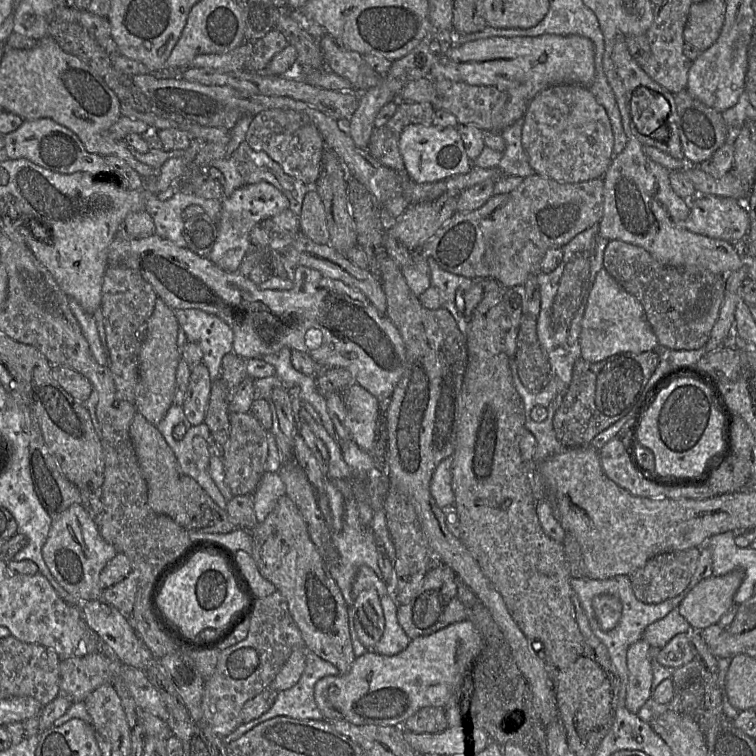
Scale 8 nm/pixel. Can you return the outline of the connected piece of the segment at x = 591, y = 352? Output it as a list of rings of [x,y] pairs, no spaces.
[[[603,267],[597,274],[588,296],[579,336],[581,357],[600,362],[622,352],[643,353],[656,349],[658,339],[648,323],[642,304]]]

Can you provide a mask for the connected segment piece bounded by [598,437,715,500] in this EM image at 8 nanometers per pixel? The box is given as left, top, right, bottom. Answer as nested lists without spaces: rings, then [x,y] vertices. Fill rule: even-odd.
[[[615,437],[599,449],[598,454],[607,477],[631,494],[647,498],[667,497],[696,500],[715,496],[709,486],[678,488],[662,487],[650,483],[634,469],[626,449],[623,443]]]

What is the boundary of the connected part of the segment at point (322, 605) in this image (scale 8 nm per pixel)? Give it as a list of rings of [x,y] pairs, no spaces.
[[[287,495],[281,496],[266,519],[250,534],[250,555],[261,575],[285,597],[307,651],[333,664],[339,675],[349,672],[356,656],[349,632],[347,604],[312,542],[307,523],[295,503]]]

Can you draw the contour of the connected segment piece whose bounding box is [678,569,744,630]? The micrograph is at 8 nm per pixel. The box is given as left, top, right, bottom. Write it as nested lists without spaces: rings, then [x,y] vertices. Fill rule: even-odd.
[[[741,569],[723,576],[710,576],[695,585],[680,602],[680,615],[695,630],[715,625],[734,605],[734,595],[744,578]]]

